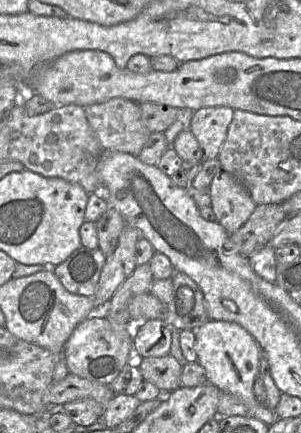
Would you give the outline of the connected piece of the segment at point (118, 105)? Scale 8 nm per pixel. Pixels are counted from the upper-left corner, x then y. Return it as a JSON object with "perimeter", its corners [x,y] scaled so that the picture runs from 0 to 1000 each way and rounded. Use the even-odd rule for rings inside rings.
{"perimeter":[[[372,226],[279,247],[289,279],[346,351],[405,351],[458,360],[502,307],[478,289],[465,240],[412,226]]]}

